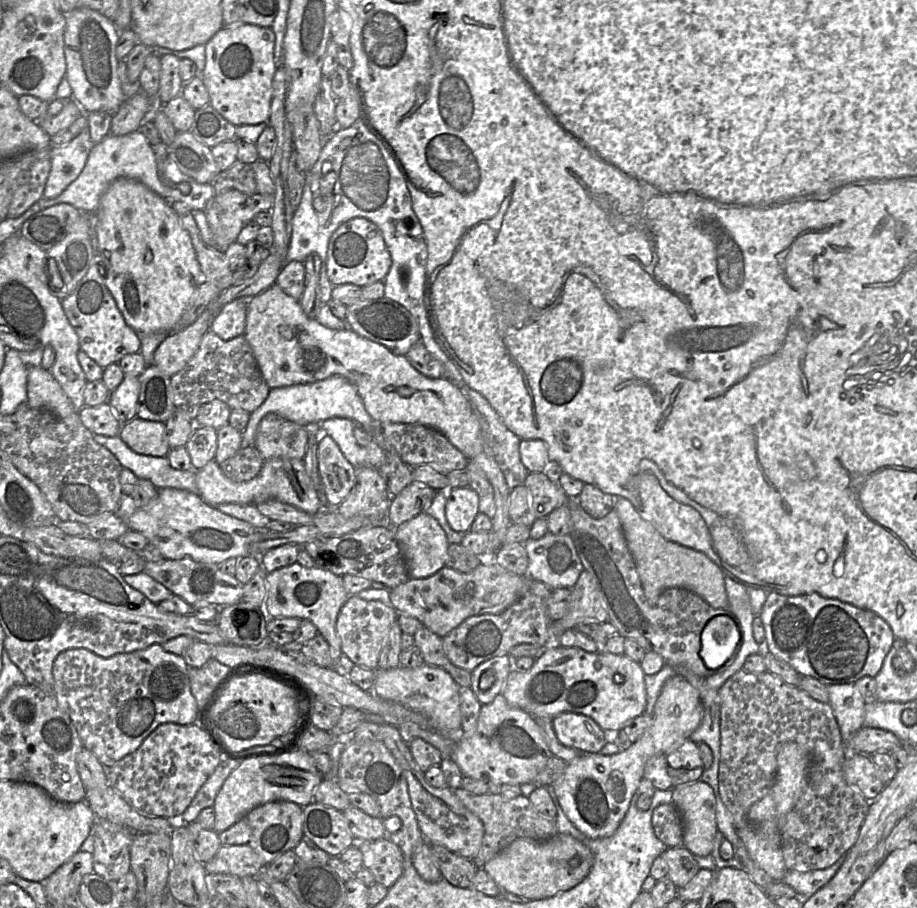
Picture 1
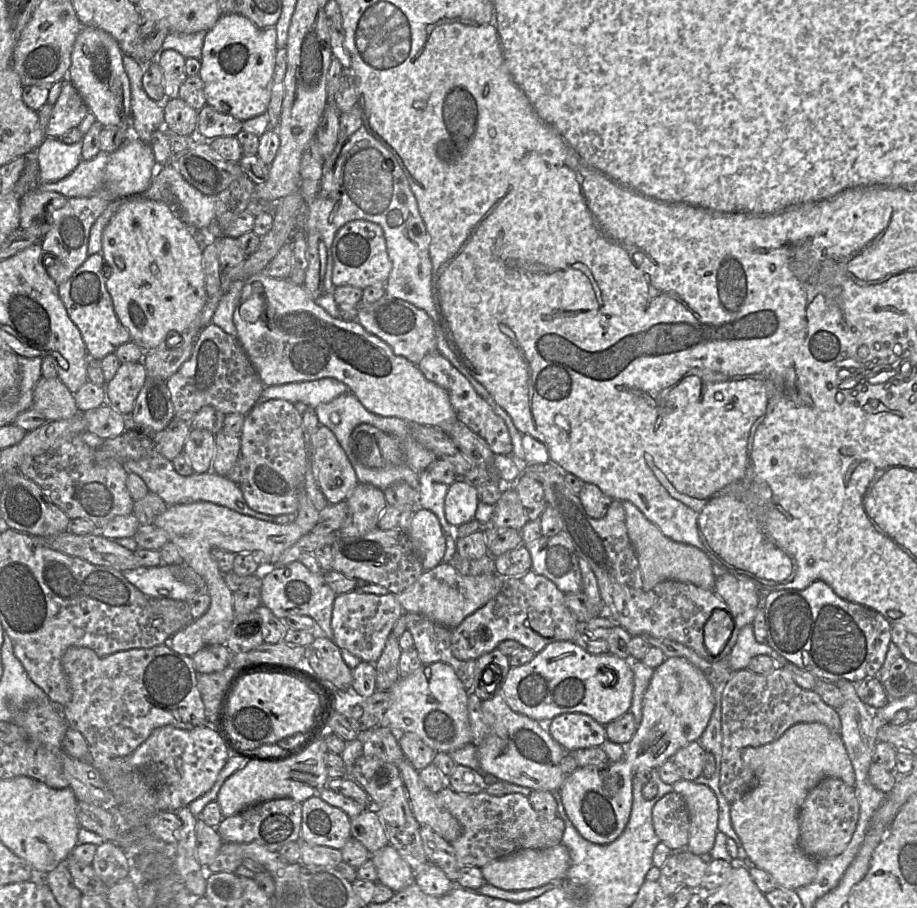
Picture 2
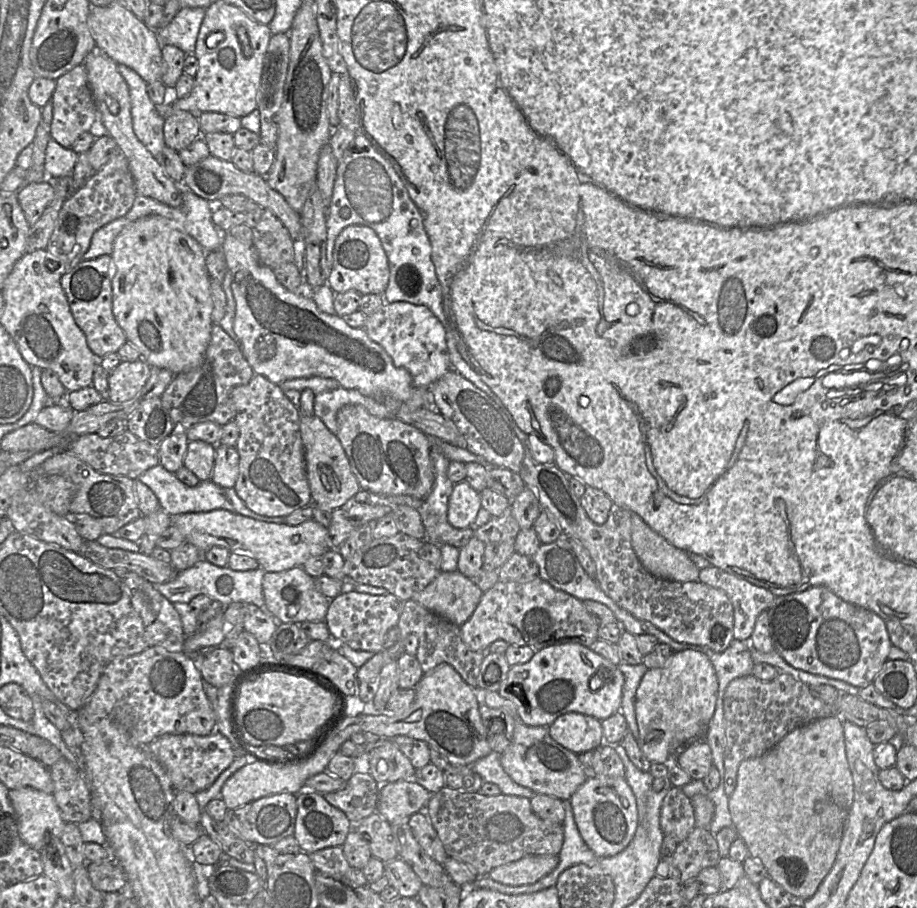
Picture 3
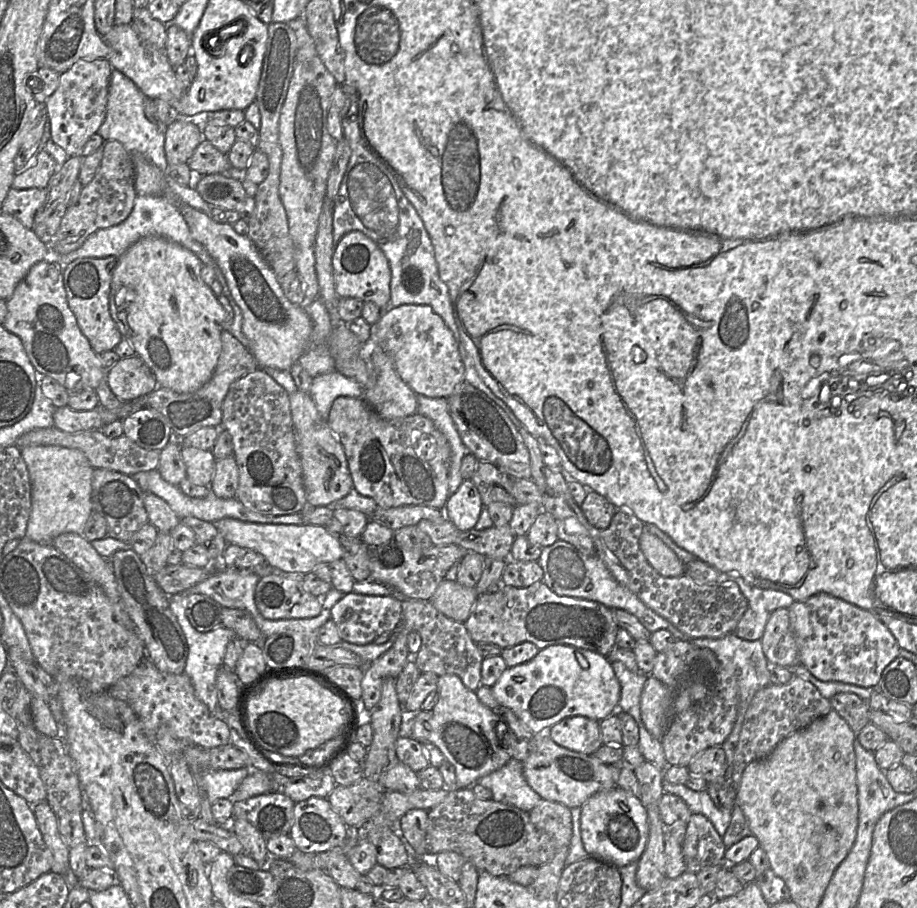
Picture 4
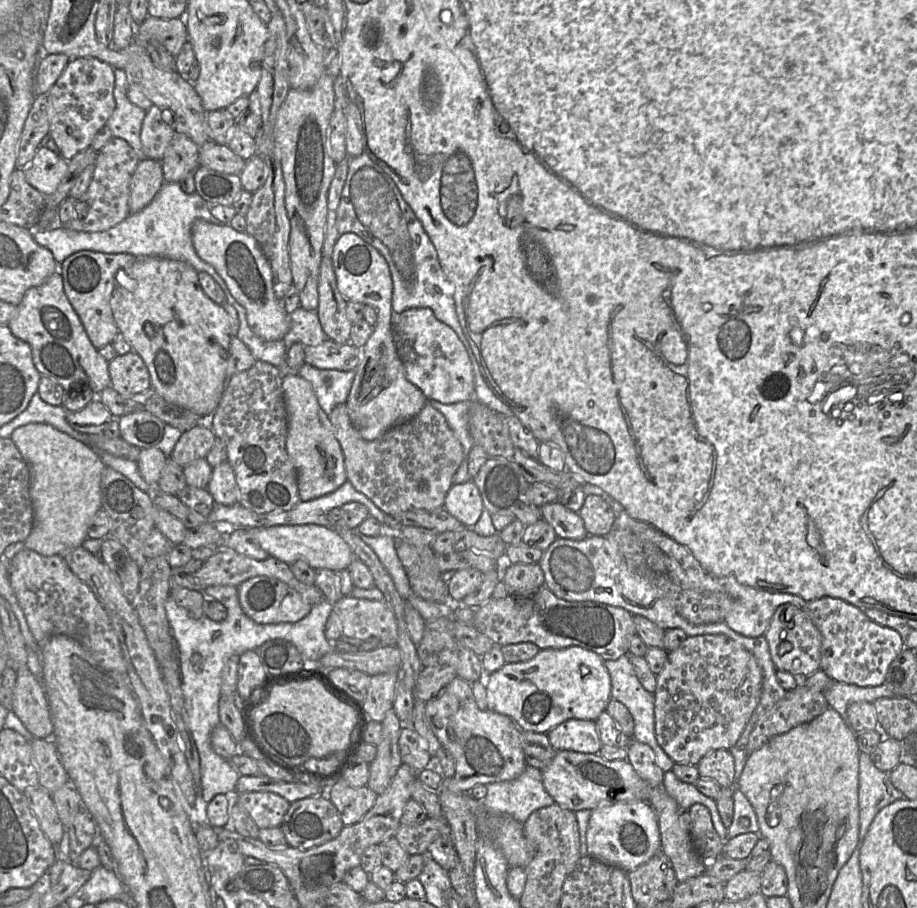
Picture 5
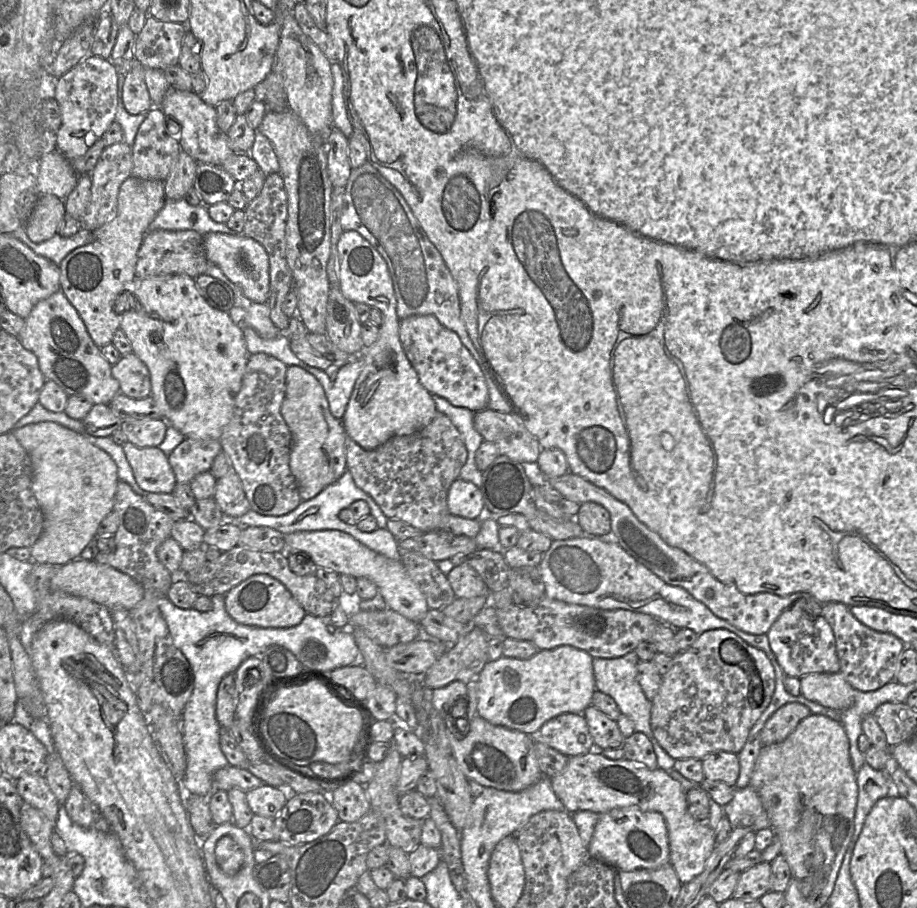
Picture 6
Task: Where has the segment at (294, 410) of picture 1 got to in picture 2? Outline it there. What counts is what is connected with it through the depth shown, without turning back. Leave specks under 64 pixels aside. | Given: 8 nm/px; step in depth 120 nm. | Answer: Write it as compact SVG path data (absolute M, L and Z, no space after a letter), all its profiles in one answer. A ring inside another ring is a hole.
M327 377L313 381L265 386L257 404L271 399L283 399L292 404L303 402L308 407L316 408L319 404L330 402L347 392L351 392L347 385Z

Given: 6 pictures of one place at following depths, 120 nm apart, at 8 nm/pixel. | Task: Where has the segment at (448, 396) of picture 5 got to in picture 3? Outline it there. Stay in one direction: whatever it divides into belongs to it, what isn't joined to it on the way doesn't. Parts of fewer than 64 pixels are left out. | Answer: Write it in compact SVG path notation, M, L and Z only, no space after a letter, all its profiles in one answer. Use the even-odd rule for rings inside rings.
M404 301L384 303L367 316L364 329L371 340L385 349L396 367L409 371L417 387L429 387L452 369L445 327L425 305Z

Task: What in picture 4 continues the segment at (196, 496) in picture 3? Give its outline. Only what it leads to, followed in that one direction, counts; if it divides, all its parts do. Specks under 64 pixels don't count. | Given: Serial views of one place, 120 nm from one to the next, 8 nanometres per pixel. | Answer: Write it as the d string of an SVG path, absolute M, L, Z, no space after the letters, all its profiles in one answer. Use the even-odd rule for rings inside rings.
M158 470L149 471L148 491L162 498L181 520L185 517L195 517L207 522L216 522L224 518L232 518L250 523L259 524L284 524L284 525L305 525L302 513L282 516L263 515L246 508L236 497L222 499L217 497L211 490L204 498L192 498L185 495L179 486L172 485L165 481Z

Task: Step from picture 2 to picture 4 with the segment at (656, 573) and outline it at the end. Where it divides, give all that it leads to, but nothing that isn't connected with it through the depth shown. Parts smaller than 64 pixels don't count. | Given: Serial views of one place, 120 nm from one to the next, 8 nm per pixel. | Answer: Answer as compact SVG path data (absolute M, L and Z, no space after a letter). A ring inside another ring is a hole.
M643 529L639 546L648 563L664 577L676 577L685 573L685 564L660 538Z

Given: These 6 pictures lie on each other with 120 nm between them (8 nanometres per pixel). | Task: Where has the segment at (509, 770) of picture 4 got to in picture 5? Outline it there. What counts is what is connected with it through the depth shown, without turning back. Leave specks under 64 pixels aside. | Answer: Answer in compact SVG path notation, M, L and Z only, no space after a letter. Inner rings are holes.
M527 765L515 779L489 783L483 803L493 813L508 814L524 823L536 810L555 804L542 781L542 772Z

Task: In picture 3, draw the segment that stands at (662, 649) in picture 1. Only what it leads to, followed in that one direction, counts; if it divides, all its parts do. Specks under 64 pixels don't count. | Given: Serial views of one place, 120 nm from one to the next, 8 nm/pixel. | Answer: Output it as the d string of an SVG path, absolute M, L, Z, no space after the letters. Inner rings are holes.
M525 433L525 436L527 448L524 449L519 475L527 487L535 490L542 510L547 511L556 521L562 536L577 539L588 550L596 565L595 579L604 593L634 617L651 622L678 642L706 646L718 653L726 650L734 639L734 609L727 594L700 581L679 582L652 575L642 565L632 546L632 511L613 503L607 521L603 525L594 523L582 507L580 498L570 487L567 475L554 462L535 461L528 445L528 434ZM716 624L725 628L722 639L711 637L712 628Z

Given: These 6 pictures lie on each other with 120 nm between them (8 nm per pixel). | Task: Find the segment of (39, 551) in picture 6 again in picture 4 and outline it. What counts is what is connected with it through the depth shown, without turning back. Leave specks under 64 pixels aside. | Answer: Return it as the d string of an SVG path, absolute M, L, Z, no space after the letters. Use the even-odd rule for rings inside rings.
M26 446L21 448L31 482L31 512L26 538L42 545L52 545L52 541L63 533L83 534L84 526L93 512L91 501L94 468L87 457L78 449L61 446Z

